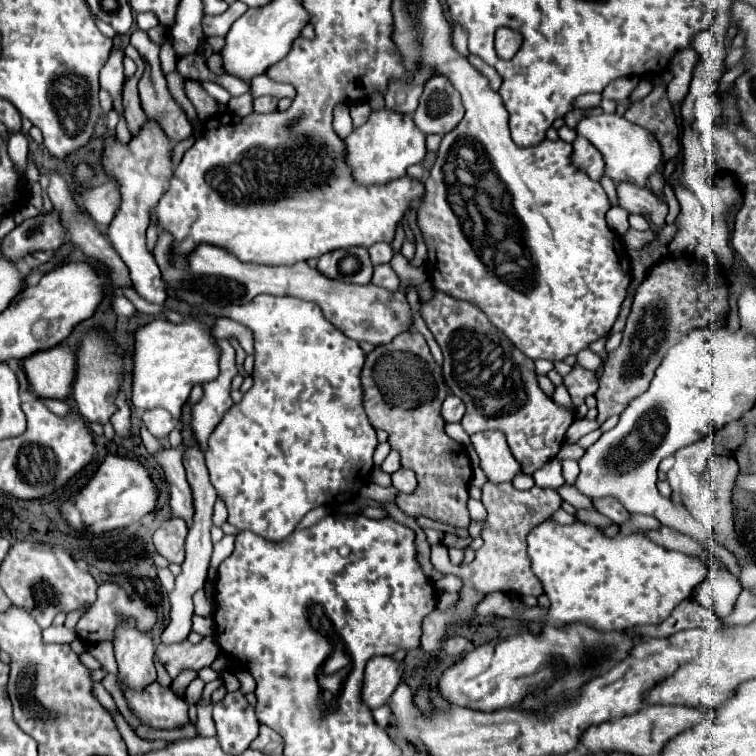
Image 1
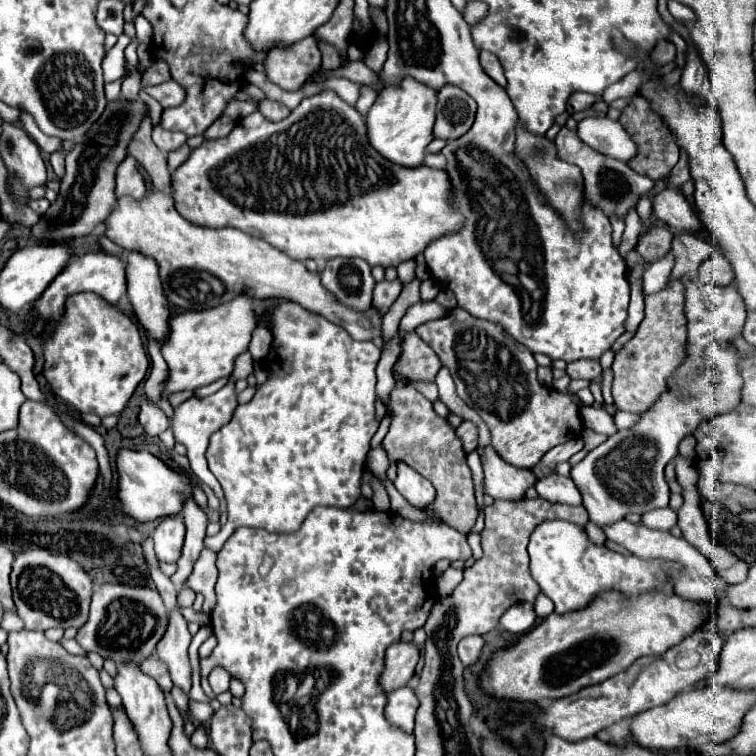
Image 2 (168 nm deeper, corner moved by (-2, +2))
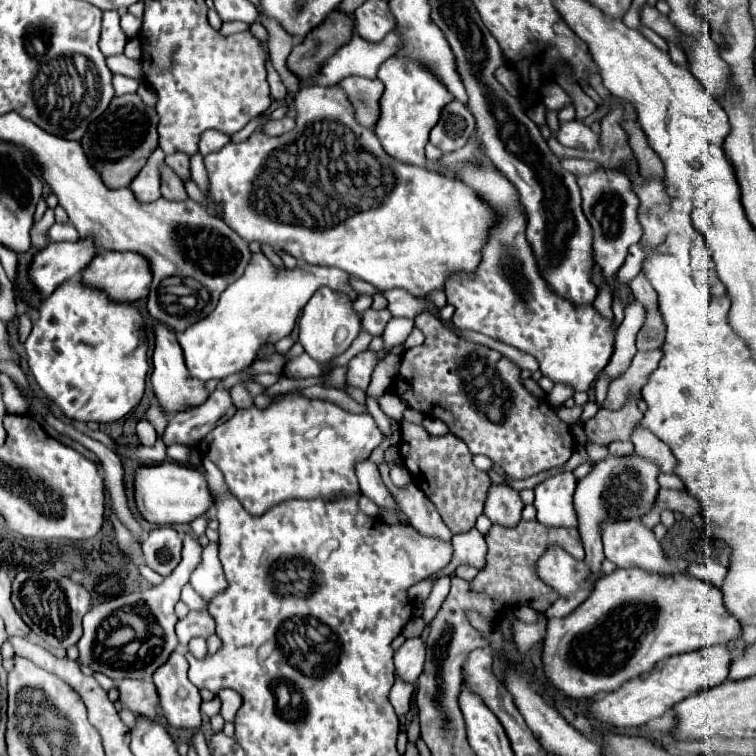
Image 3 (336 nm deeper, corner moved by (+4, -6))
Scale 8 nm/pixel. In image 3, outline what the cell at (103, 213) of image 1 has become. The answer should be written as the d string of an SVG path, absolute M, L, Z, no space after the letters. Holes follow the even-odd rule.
M157 147L152 156L148 158L146 166L138 172L138 176L130 182L130 190L134 192L138 202L154 202L160 198L160 176L158 176L158 164L164 162L164 154Z

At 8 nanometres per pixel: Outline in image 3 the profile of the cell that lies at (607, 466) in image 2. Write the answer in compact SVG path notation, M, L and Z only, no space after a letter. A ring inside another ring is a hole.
M636 452L628 456L606 456L604 460L596 462L588 476L578 480L574 492L574 508L578 514L578 530L584 542L586 558L584 562L594 570L600 572L600 564L604 560L602 552L602 524L604 522L618 522L630 518L642 518L656 506L658 496L658 464L638 456Z

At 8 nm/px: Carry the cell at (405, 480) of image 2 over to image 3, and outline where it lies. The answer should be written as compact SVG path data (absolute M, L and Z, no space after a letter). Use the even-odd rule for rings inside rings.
M382 478L382 480L392 490L392 496L396 498L398 508L408 516L408 522L416 530L420 530L420 534L436 536L436 538L442 538L446 542L452 538L452 532L442 522L438 510L430 504L426 494L414 482L406 484L404 488L398 488L390 482L390 478Z

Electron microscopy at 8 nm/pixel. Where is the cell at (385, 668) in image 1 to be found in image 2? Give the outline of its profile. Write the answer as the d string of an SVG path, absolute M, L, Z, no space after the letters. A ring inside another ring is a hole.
M394 642L386 650L386 664L384 674L380 678L382 688L386 692L392 692L396 688L402 688L408 684L408 680L414 676L414 668L420 660L420 650L414 642Z

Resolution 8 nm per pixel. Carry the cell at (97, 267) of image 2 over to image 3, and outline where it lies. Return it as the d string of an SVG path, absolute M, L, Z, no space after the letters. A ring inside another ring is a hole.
M100 250L92 262L80 272L80 278L86 286L104 290L112 302L136 302L148 294L150 288L150 266L146 266L146 260L138 254L128 252L112 252L112 250Z

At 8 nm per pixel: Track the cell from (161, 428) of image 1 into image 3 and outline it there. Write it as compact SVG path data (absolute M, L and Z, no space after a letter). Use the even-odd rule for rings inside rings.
M140 420L138 422L136 436L138 436L140 444L144 444L144 446L154 446L154 442L156 442L156 430L148 420Z

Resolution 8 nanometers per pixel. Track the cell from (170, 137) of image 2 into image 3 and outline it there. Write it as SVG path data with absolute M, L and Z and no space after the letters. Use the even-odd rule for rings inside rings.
M170 154L170 156L166 156L166 160L164 160L180 178L188 178L190 176L190 166L188 166L188 158L186 158L186 154Z

